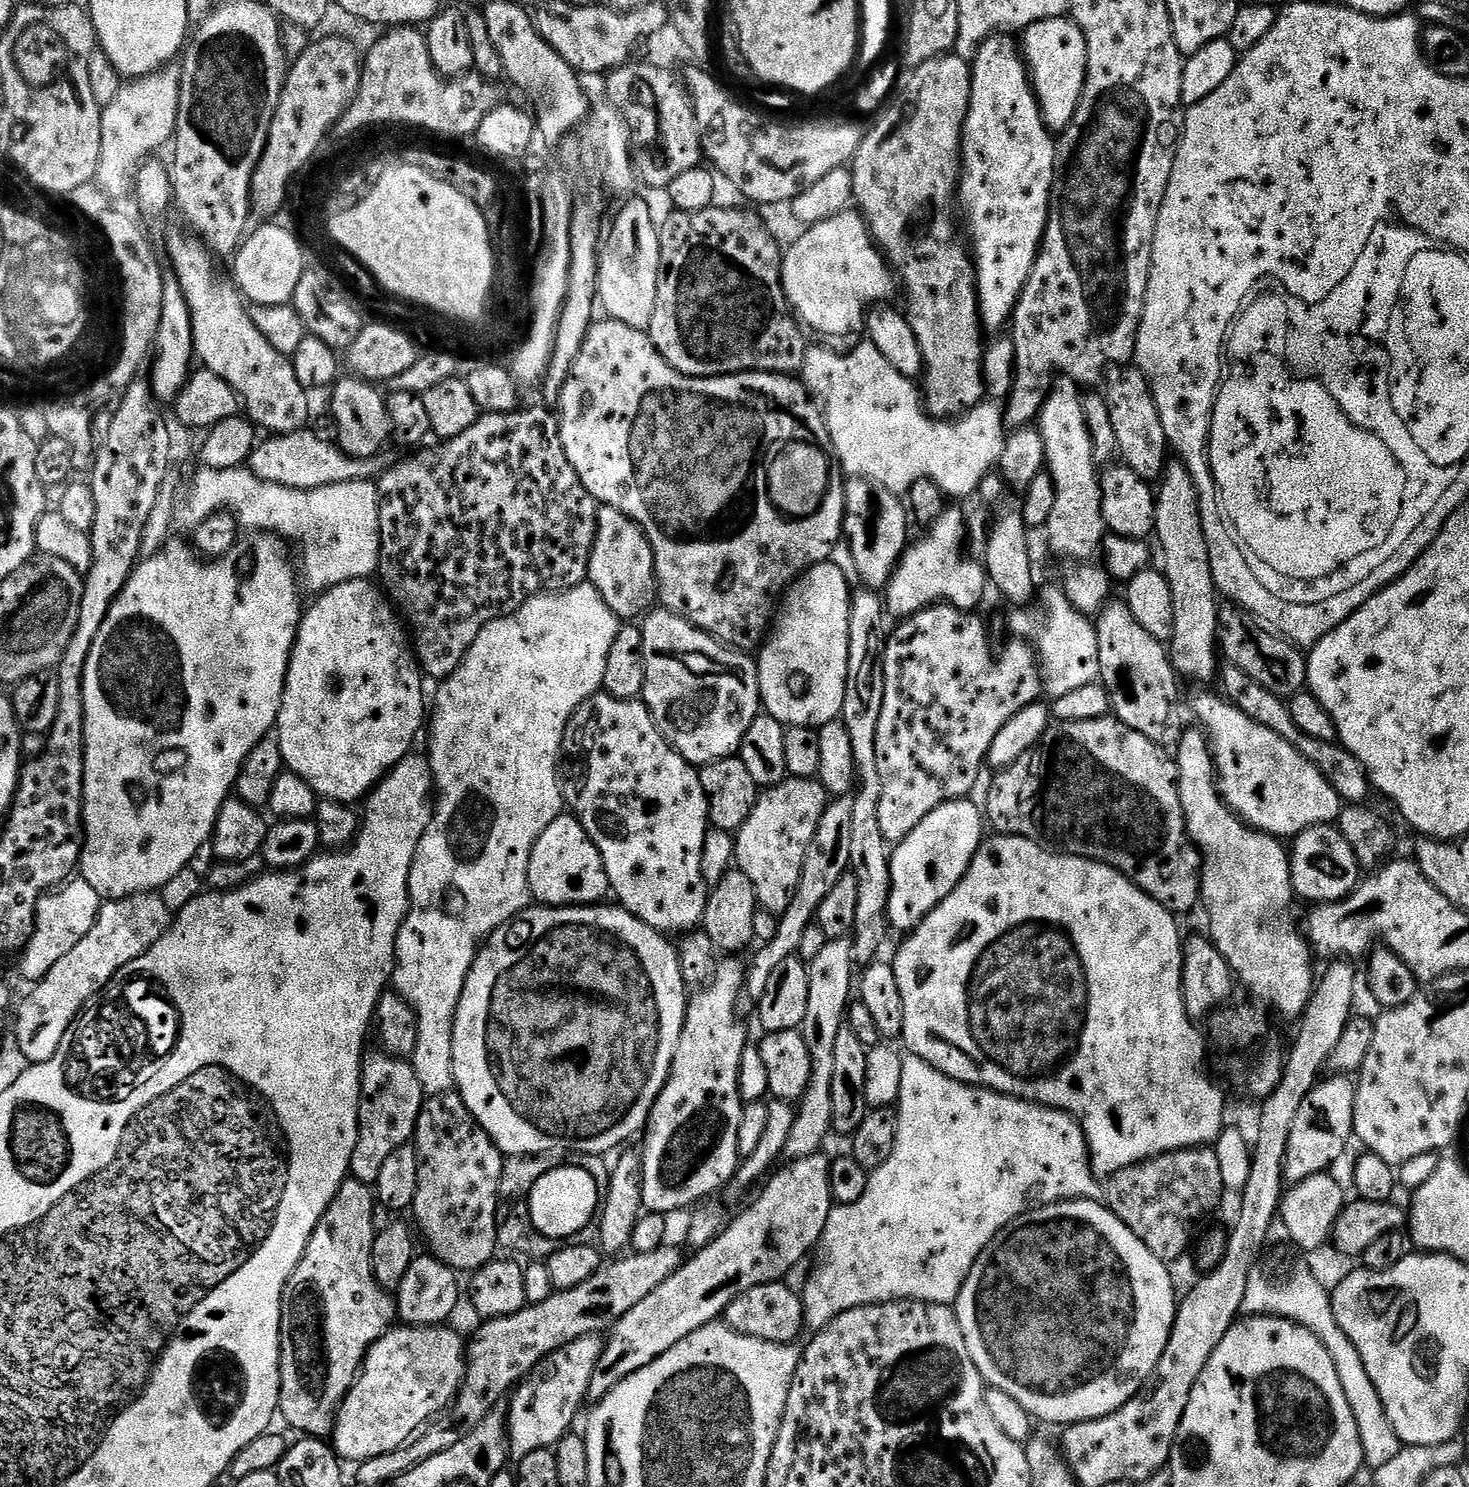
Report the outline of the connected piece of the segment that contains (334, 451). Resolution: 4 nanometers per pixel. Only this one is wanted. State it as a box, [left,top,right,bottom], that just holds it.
[247,430,382,491]

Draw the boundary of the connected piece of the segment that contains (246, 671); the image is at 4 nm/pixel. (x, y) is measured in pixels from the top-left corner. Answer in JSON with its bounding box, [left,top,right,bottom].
[79,530,302,901]

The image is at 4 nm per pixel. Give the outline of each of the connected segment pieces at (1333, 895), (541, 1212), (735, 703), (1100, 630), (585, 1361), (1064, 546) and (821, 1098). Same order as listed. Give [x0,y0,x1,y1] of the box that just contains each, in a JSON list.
[[1290,826,1362,905],[526,1168,602,1241],[642,610,761,766],[1094,598,1186,749],[508,1335,605,1461],[1038,378,1106,560],[784,938,854,1161]]

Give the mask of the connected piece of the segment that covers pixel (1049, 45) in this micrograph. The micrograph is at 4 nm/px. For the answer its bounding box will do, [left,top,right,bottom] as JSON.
[1022,15,1088,130]

